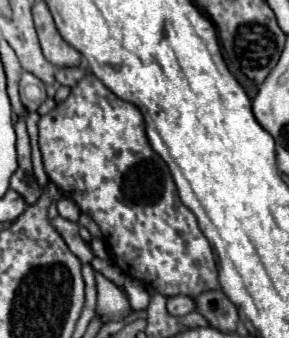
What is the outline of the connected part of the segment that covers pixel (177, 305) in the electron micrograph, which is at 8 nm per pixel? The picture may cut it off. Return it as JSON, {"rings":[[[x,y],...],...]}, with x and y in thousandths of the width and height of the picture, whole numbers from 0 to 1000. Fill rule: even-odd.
{"rings":[[[609,876],[609,882],[581,882],[581,929],[588,935],[637,935],[651,923],[664,923],[678,905],[671,905],[671,888],[651,882],[651,876]]]}

